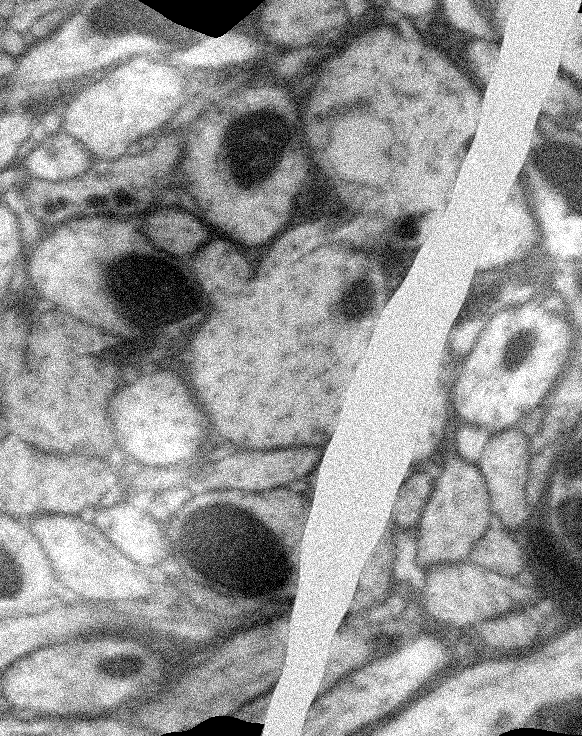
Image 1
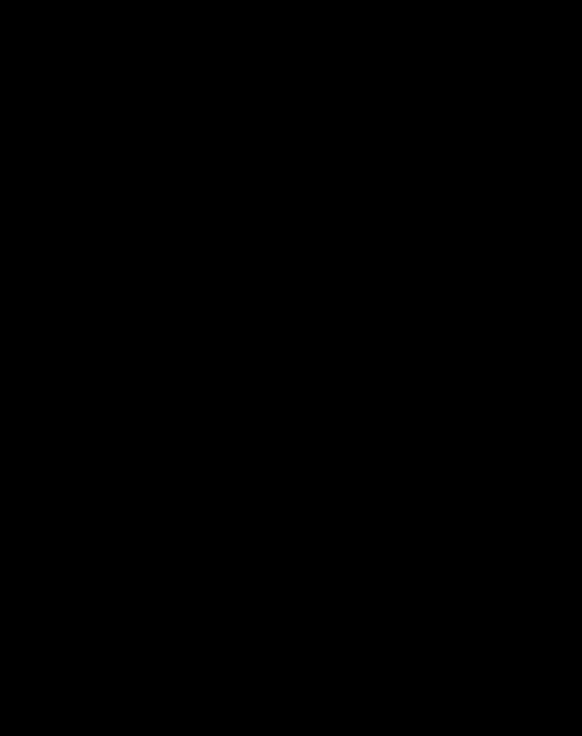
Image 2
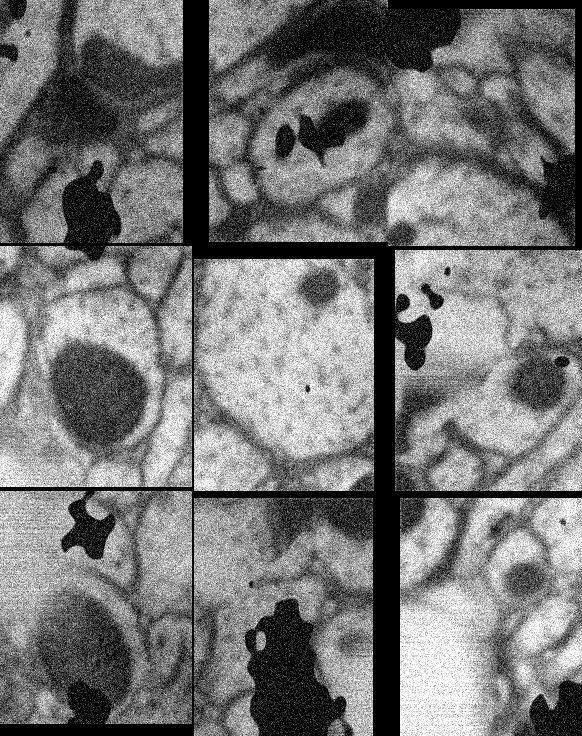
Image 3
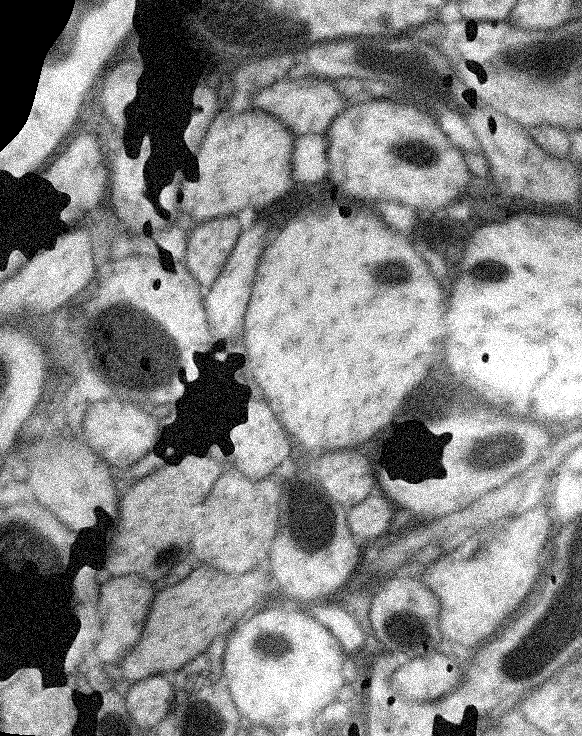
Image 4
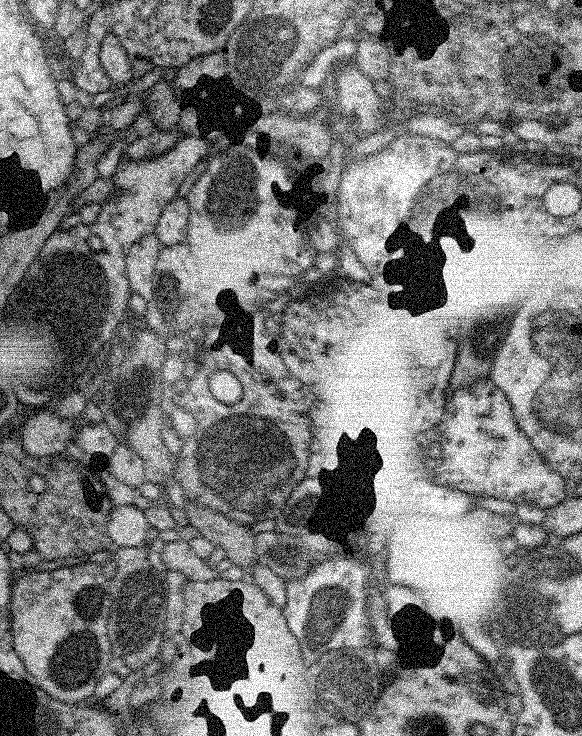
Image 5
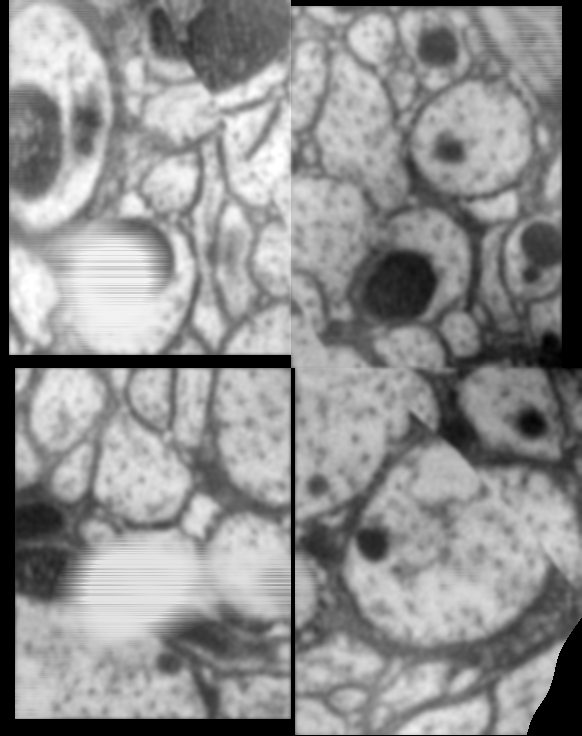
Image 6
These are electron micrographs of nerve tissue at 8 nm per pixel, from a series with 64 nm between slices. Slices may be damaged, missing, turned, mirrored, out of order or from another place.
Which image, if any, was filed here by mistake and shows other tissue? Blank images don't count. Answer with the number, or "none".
5

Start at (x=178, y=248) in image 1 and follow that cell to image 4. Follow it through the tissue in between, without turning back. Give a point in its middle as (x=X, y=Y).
(x=373, y=518)

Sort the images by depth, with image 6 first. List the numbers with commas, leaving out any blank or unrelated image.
6, 4, 3, 1

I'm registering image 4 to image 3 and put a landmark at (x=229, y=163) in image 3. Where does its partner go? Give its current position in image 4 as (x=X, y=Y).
(x=301, y=134)

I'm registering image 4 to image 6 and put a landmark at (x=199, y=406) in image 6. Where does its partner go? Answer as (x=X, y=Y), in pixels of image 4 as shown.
(x=252, y=264)

